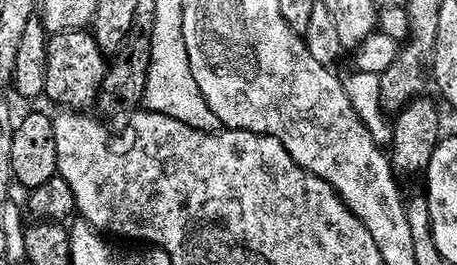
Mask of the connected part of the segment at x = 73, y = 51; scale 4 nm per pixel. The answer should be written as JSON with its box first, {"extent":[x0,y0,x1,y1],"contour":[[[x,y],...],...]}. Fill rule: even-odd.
{"extent":[45,31,108,110],"contour":[[[74,31],[49,37],[45,97],[68,110],[86,110],[93,107],[103,86],[108,69],[107,57],[93,33]]]}

